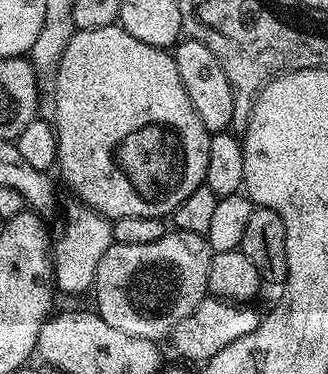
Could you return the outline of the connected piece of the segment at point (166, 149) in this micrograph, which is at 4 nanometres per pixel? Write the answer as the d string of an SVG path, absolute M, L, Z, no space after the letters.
M120 25L87 29L86 31L74 30L71 41L67 41L67 50L63 52L63 61L59 61L59 69L55 76L57 84L53 87L53 107L57 110L57 163L61 173L69 182L69 187L78 195L80 202L92 211L98 211L110 221L123 217L151 217L152 219L165 219L172 216L173 211L195 189L203 186L207 173L207 153L209 152L210 131L199 121L199 113L191 105L191 97L187 97L187 89L183 89L183 81L179 77L179 69L175 65L172 54L164 47L146 45L144 41L135 41L131 33L127 33Z

